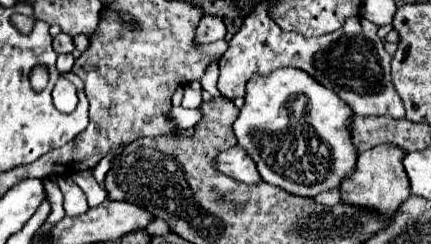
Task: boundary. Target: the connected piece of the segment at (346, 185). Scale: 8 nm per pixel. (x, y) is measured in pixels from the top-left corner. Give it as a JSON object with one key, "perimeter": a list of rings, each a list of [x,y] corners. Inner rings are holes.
{"perimeter":[[[377,146],[367,152],[361,152],[355,174],[343,180],[339,186],[341,202],[371,210],[379,218],[389,218],[411,196],[407,174],[403,172],[403,164],[401,164],[403,156],[405,156],[403,150],[399,150],[397,146]]]}

